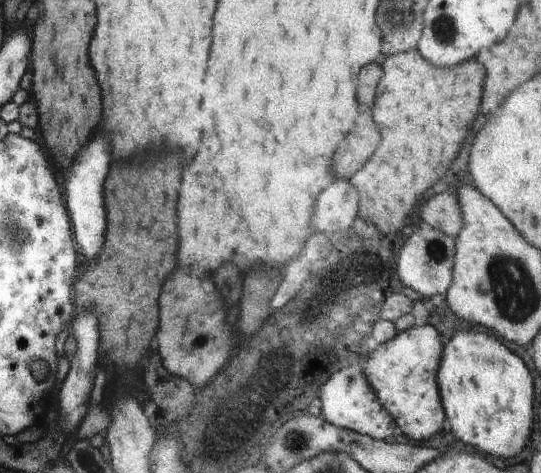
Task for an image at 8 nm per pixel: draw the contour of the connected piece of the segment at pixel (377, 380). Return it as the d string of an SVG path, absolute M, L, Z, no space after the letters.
M430 324L408 328L384 344L377 344L362 366L362 374L380 404L393 416L399 433L415 441L425 441L443 428L446 418L437 382L442 358L441 334Z

